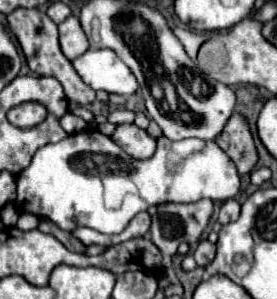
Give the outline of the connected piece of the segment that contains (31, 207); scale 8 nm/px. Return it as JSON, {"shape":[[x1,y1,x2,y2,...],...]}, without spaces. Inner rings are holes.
{"shape":[[97,129,69,135,57,143,47,143,37,149,31,163,17,175,17,199,19,213,33,213,37,217,53,221,63,231,75,231,77,227,93,227,105,235,121,233,129,221,159,203,193,203,199,199,233,199,239,193,239,175,233,161,217,147,215,141,203,139,181,139,171,141,167,137,157,139,157,151,151,159,137,161,129,157,111,137]]}

